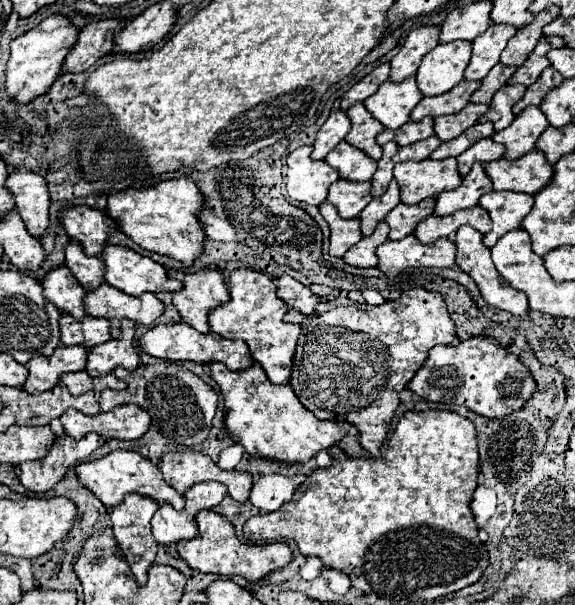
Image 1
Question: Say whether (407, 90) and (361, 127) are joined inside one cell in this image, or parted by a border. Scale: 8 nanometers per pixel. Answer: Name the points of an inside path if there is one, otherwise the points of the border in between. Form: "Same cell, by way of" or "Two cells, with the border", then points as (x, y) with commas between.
Two cells, with the border (364, 103), (368, 112), (376, 120), (379, 120), (385, 126), (385, 129)

